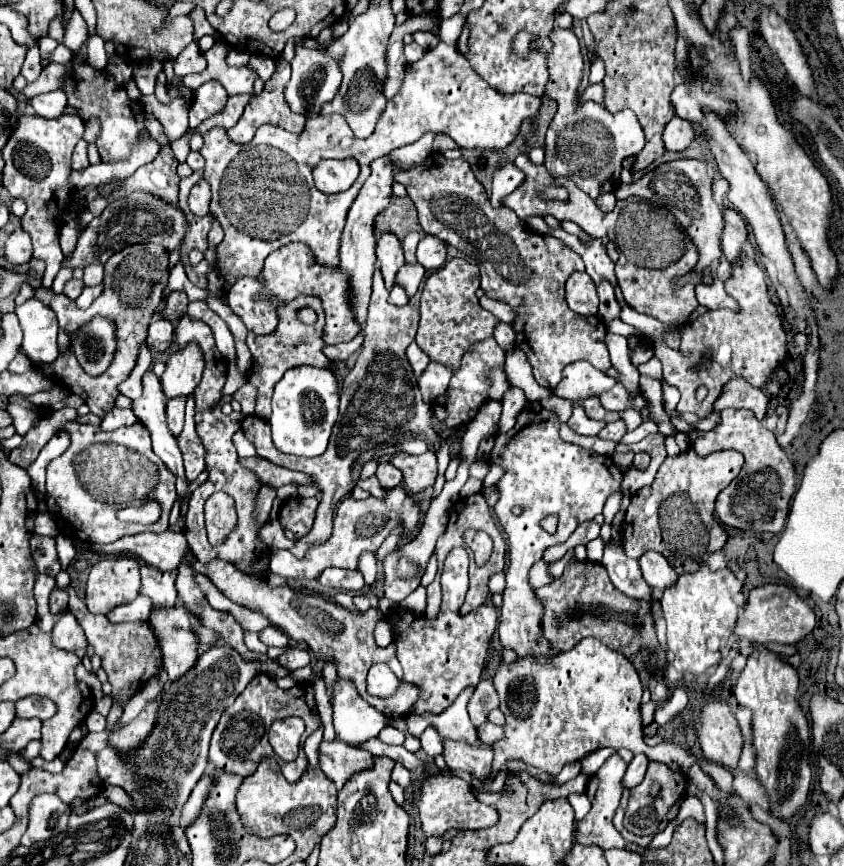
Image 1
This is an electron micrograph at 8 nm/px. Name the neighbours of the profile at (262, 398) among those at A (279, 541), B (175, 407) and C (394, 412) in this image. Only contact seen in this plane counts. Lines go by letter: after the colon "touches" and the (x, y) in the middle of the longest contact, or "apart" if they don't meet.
A: apart
B: apart
C: touches (260, 417)

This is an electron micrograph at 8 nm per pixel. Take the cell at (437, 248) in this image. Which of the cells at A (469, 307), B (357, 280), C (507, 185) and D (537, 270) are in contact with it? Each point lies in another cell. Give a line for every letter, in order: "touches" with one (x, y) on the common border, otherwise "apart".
A: touches (439, 268)
B: apart
C: apart
D: touches (436, 237)

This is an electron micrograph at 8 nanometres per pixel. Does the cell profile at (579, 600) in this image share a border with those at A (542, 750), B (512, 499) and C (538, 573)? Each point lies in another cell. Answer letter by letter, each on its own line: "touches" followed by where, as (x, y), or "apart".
A: touches (613, 649)
B: touches (541, 622)
C: touches (546, 585)

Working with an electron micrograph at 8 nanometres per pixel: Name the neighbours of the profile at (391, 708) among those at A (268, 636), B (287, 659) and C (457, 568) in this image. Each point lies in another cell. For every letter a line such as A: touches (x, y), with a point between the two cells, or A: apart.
A: touches (282, 630)
B: touches (306, 647)
C: touches (398, 659)

